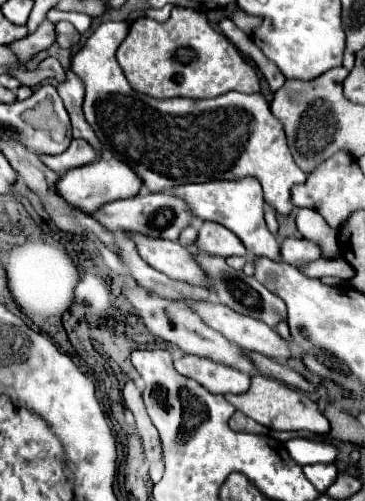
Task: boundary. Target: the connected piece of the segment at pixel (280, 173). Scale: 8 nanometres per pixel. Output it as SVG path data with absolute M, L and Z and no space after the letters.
M125 21L101 24L85 42L85 46L73 56L71 68L85 82L85 102L83 112L91 128L95 130L101 146L113 158L119 158L133 166L143 178L145 188L151 192L165 192L167 188L189 184L189 182L209 182L209 180L235 180L245 176L255 176L265 192L267 204L277 208L279 214L291 214L291 188L305 182L307 174L295 164L287 138L283 134L283 124L271 114L269 102L261 94L227 92L217 98L193 100L193 98L151 98L139 94L127 82L121 66L116 60L116 51L129 31Z

